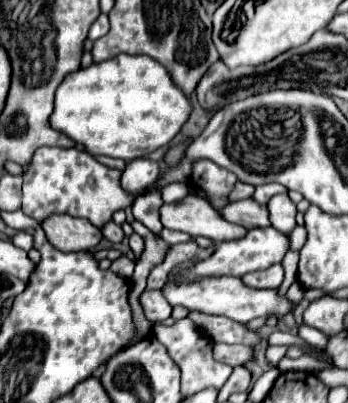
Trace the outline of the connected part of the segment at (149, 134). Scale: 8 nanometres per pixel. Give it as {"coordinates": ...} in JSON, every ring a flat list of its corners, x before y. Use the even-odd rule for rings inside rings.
{"coordinates":[[121,54,101,64,69,74,55,94,51,126,85,144,93,156,111,156,131,162,169,144,189,120,193,104,173,82,163,64,149,56]]}

